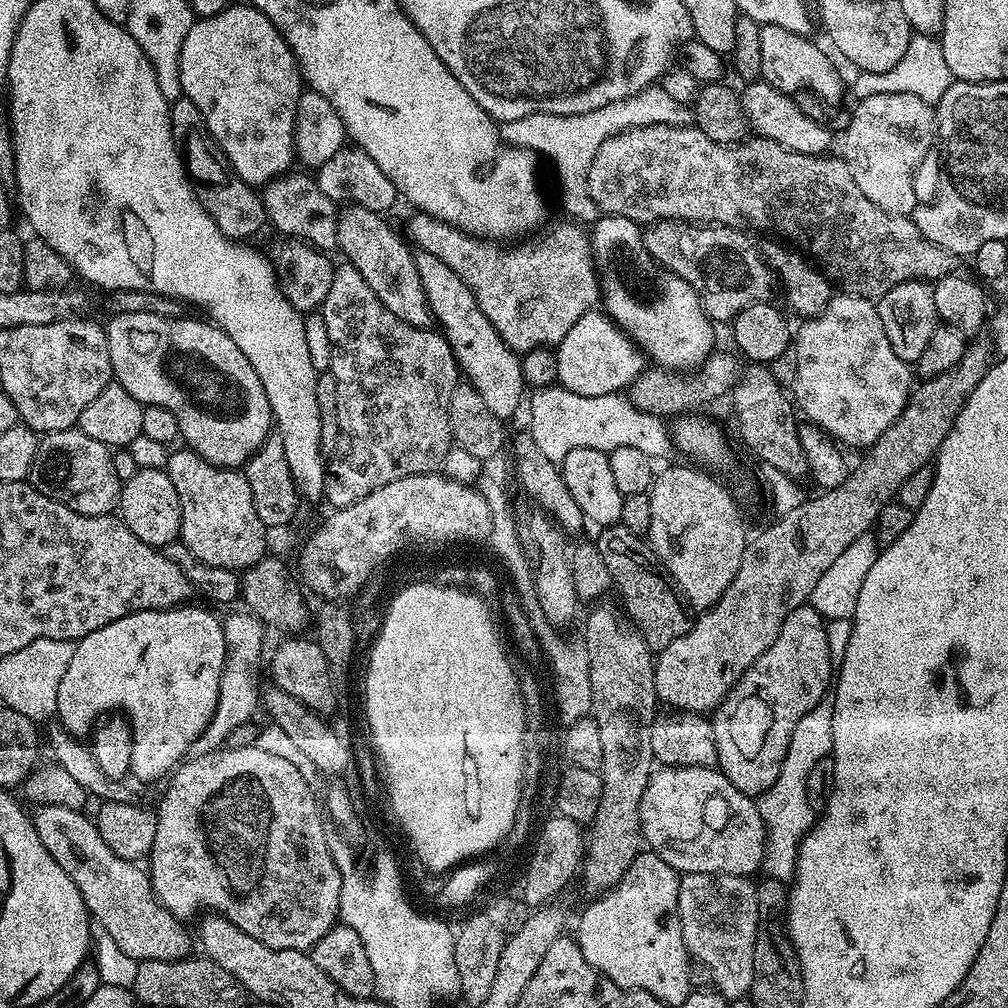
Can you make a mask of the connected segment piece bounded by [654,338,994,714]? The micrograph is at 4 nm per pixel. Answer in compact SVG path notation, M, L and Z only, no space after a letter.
M976 338L965 347L962 362L946 374L938 374L929 380L920 380L908 393L908 401L902 414L890 425L867 449L864 461L849 471L846 482L842 486L821 491L821 496L813 500L805 499L799 506L788 513L776 518L769 528L753 535L748 541L746 550L742 554L742 562L738 566L738 574L734 574L734 582L726 586L726 594L718 598L713 608L699 613L692 620L692 629L682 638L670 642L666 650L662 650L655 657L656 665L656 698L661 705L669 704L669 709L677 713L711 714L719 708L720 703L728 696L728 691L742 678L742 674L755 660L762 658L770 646L778 638L782 630L782 622L794 610L809 603L809 596L817 585L822 574L826 573L838 556L855 539L864 533L873 531L878 514L887 504L893 503L896 491L915 474L917 470L929 467L935 461L936 451L942 446L946 434L954 426L958 414L962 410L964 401L974 394L978 382L988 373L994 363L993 343L988 338Z

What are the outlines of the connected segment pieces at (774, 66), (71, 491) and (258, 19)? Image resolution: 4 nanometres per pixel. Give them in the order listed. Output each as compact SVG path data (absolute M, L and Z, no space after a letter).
M763 25L760 29L760 46L762 46L761 77L770 86L780 92L795 94L798 92L813 92L826 102L837 103L840 95L846 92L846 80L840 77L836 64L816 44L798 36L790 30L782 30L782 26Z
M78 426L46 432L40 436L27 481L46 494L46 498L54 498L70 506L70 510L78 510L78 514L110 516L117 511L122 483L118 474L114 474L112 454L113 449L82 434Z
M234 2L226 10L222 10L213 16L201 16L190 26L190 34L182 42L182 54L180 55L180 81L182 82L182 93L198 110L202 110L202 118L214 138L214 142L220 148L220 153L228 161L236 176L249 187L260 190L264 185L275 180L277 176L285 175L293 167L296 147L294 146L294 114L298 106L298 98L302 91L302 77L300 67L296 65L296 56L290 50L288 43L282 38L280 31L266 18L266 14L252 7L251 3Z

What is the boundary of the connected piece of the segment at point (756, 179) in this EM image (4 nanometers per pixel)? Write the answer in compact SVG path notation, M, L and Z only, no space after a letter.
M651 124L641 128L627 128L626 131L620 132L616 136L606 138L606 142L602 142L602 146L598 146L598 154L594 154L594 162L590 162L588 189L590 190L590 198L594 198L596 207L601 213L630 218L641 226L655 224L658 220L674 220L691 222L701 226L719 226L737 230L753 228L756 232L777 232L781 236L777 236L781 241L795 246L809 261L815 262L819 271L823 272L841 293L861 296L873 302L884 296L886 290L894 290L894 286L898 286L902 282L910 282L911 280L935 282L941 276L950 276L957 271L958 258L953 252L942 250L942 246L930 242L930 238L926 238L922 234L922 230L918 230L918 226L912 221L911 216L886 214L881 208L874 206L874 202L870 202L870 198L866 198L866 194L862 194L862 190L858 190L846 162L839 155L832 155L798 154L794 150L786 150L782 146L778 146L778 142L763 138L748 138L738 144L719 144L710 138L706 138L706 134L702 134L702 130L698 130L694 126L679 128L665 124Z

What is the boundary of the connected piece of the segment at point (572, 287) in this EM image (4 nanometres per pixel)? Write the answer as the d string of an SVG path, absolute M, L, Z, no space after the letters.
M413 211L411 215L408 220L408 232L406 231L407 239L419 251L434 254L434 258L446 262L446 266L450 266L450 270L454 270L454 274L458 274L458 278L466 282L478 306L482 306L482 314L490 318L490 326L498 330L502 342L506 342L506 346L510 346L510 350L514 350L517 354L523 354L535 348L555 349L556 345L562 342L562 338L566 338L570 326L574 326L578 318L593 311L601 303L601 273L596 266L589 233L583 232L580 229L583 227L579 223L552 225L549 223L527 242L517 243L520 244L517 248L511 248L513 246L511 243L473 236L471 232L464 232L460 228L450 226L425 212Z

